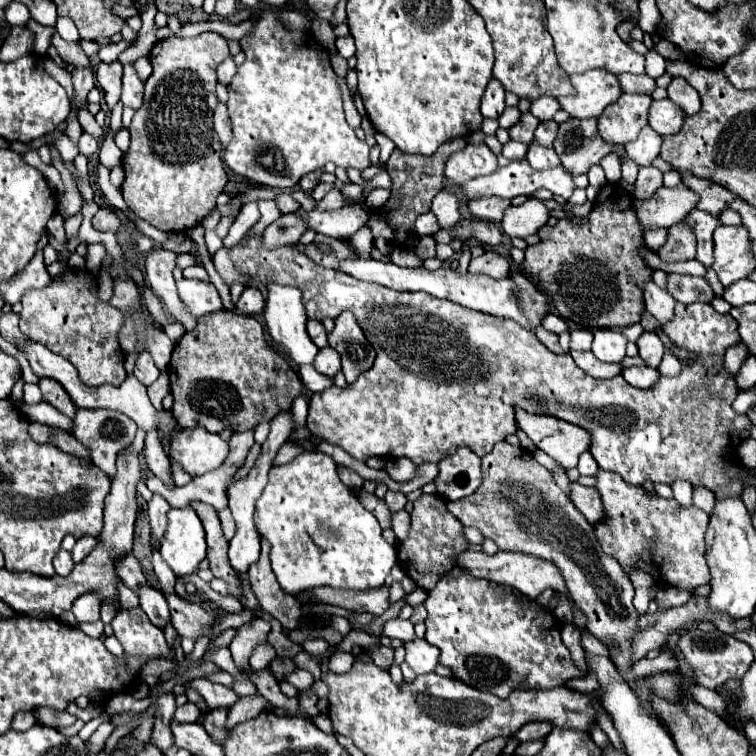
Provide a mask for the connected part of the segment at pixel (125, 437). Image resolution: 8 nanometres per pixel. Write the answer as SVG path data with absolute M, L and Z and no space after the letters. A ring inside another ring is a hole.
M87 408L77 410L73 418L73 430L71 430L71 434L89 450L93 464L105 470L111 478L115 474L117 452L121 452L123 448L127 448L133 442L135 432L137 432L137 424L133 424L133 420L129 420L125 414L113 412L113 410L101 410L101 416L99 416L99 412L87 410Z

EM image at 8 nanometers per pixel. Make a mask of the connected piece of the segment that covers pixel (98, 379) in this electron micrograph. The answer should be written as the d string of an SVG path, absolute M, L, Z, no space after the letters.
M67 270L65 274L53 278L49 286L33 288L23 294L19 328L27 338L41 342L51 352L67 360L75 360L79 378L87 386L119 386L127 378L123 368L125 354L117 342L117 334L125 318L115 306L101 302L97 294L99 284L89 270Z

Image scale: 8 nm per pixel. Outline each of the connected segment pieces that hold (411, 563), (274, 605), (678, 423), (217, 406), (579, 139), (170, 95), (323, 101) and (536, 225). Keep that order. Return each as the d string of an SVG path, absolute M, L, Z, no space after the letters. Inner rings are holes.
M423 494L419 500L413 502L409 538L397 544L401 570L423 590L433 590L437 580L453 568L453 556L467 550L467 542L461 532L463 526L453 514L449 514L445 500L439 494Z
M265 538L261 540L261 558L249 568L249 582L259 600L261 610L275 616L285 628L297 628L297 620L301 616L301 602L281 590L271 570L269 542L265 542Z
M247 234L243 244L219 248L213 254L213 264L227 286L241 282L249 288L249 282L255 280L263 288L269 284L289 284L299 288L303 292L307 318L323 322L325 318L335 320L345 310L355 314L357 324L377 352L375 364L371 370L361 374L355 384L345 388L331 386L331 390L313 394L309 402L307 428L323 442L343 448L359 462L367 462L373 456L391 456L409 458L415 464L437 464L441 456L453 454L457 446L469 446L479 456L485 456L507 434L515 434L517 422L513 406L521 406L531 414L551 414L585 428L591 434L589 452L597 460L599 468L617 472L631 486L643 486L645 482L671 486L673 480L687 480L691 486L705 486L715 492L719 486L731 482L725 468L727 464L733 464L737 446L751 436L749 430L753 422L747 414L737 414L731 406L741 388L737 386L735 376L725 368L727 348L739 344L737 322L731 314L715 312L711 304L675 304L675 314L667 324L663 324L663 332L677 348L695 354L695 358L681 360L681 372L677 376L661 376L653 388L641 390L629 386L621 374L613 380L599 380L585 374L569 354L549 352L531 330L525 330L513 320L467 310L455 302L439 300L425 292L397 292L381 284L361 282L345 272L335 272L315 264L297 246L265 250L261 246L261 236Z
M219 310L207 314L197 322L197 326L181 336L175 344L171 362L167 366L167 374L171 380L171 392L175 396L175 404L171 408L173 418L183 428L205 426L209 432L221 432L225 428L237 430L251 430L263 420L275 418L279 412L287 412L295 396L301 394L303 384L297 372L275 352L263 332L263 326L253 316L241 316L229 310Z
M571 118L567 122L561 122L559 124L559 130L557 130L557 138L553 142L559 158L561 158L561 164L567 168L569 174L583 174L587 172L593 164L599 164L599 160L603 156L607 156L609 152L617 152L621 158L623 158L623 180L633 180L637 178L637 170L639 166L627 158L625 154L625 148L623 144L609 144L609 142L601 142L601 136L597 134L597 118L587 118L587 120L579 120L579 118Z
M205 32L195 38L167 38L157 42L149 54L153 74L145 82L143 106L135 112L129 126L131 146L121 162L125 168L121 194L127 206L139 218L147 220L163 232L179 232L197 226L201 218L211 208L215 208L215 200L227 184L227 174L221 162L221 142L217 138L217 132L213 130L213 110L217 106L215 68L229 56L231 54L227 48L227 40L217 32Z
M263 12L255 30L241 40L241 50L247 58L241 66L237 66L237 74L229 84L227 106L233 138L223 156L225 164L235 174L273 188L293 188L303 174L323 168L327 162L333 162L339 168L355 168L359 172L371 166L369 144L359 140L355 130L345 120L343 102L335 80L337 76L331 68L329 56L317 42L313 42L309 32L285 30L273 12Z
M529 198L525 204L509 206L509 210L505 210L501 228L507 236L525 238L529 234L535 234L541 226L545 226L547 220L549 220L549 208L545 206L545 202Z

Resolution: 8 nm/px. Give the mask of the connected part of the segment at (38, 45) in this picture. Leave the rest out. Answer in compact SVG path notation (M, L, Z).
M29 22L27 28L35 34L35 42L33 42L33 52L39 54L39 56L45 56L47 54L47 48L51 46L51 36L53 36L53 28L47 28L47 26L41 26L37 22Z

